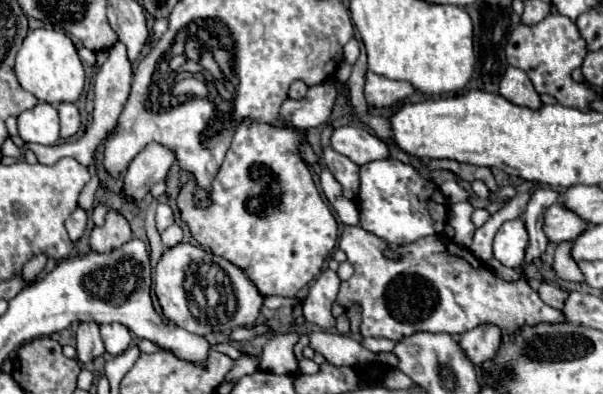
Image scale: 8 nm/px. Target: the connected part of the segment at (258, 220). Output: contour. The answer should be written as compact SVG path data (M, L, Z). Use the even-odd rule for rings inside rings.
M241 123L213 181L213 205L207 209L197 207L193 199L193 191L197 189L195 181L187 183L177 199L181 217L187 221L195 241L209 247L213 255L219 255L243 269L263 297L295 297L299 289L317 277L325 257L337 243L337 221L323 203L311 171L299 153L299 143L305 133L305 129L279 129L267 123Z

